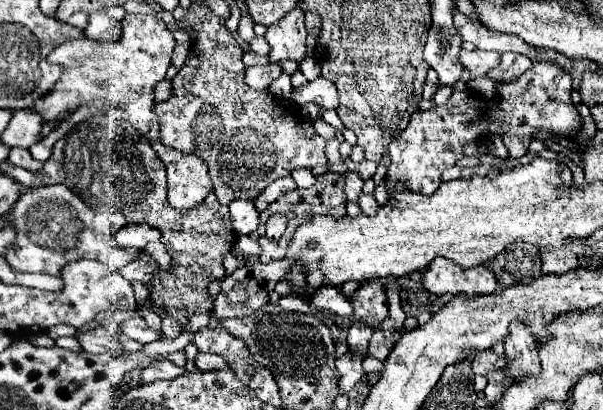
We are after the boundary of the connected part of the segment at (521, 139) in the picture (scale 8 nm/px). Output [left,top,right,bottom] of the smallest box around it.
[385,63,579,205]

